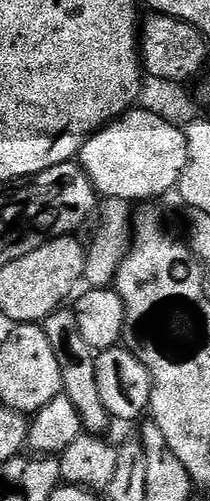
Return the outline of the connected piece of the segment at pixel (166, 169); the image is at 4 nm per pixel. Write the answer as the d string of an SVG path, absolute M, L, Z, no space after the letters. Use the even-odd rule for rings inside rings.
M139 107L129 109L123 117L109 121L103 129L93 133L78 154L79 165L84 168L84 173L101 198L113 197L129 203L148 203L156 199L152 197L160 197L171 189L173 192L180 184L180 176L187 162L187 132L181 126L171 125L151 111Z

